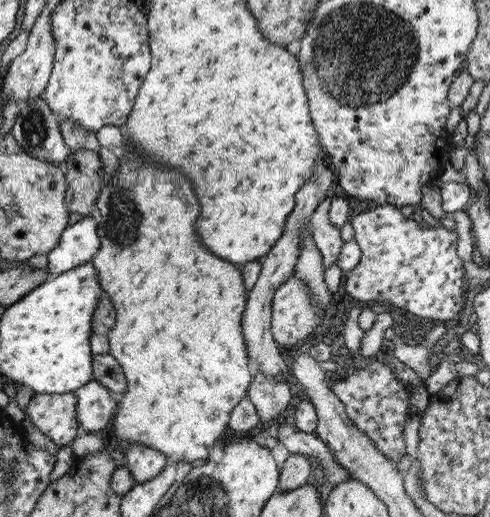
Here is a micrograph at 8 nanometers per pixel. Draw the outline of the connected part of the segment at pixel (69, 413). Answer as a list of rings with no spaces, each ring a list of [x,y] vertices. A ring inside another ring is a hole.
[[[74,392],[64,394],[33,394],[25,415],[39,432],[53,444],[67,445],[81,433],[76,419]]]

